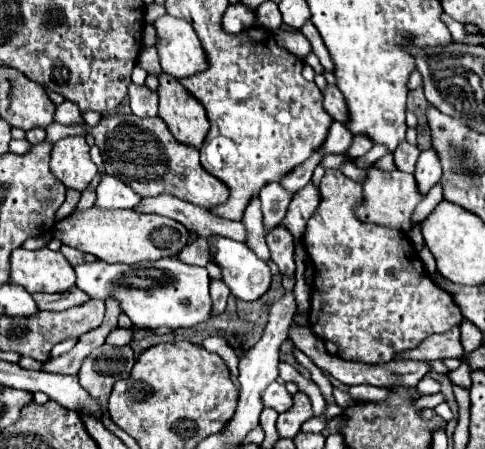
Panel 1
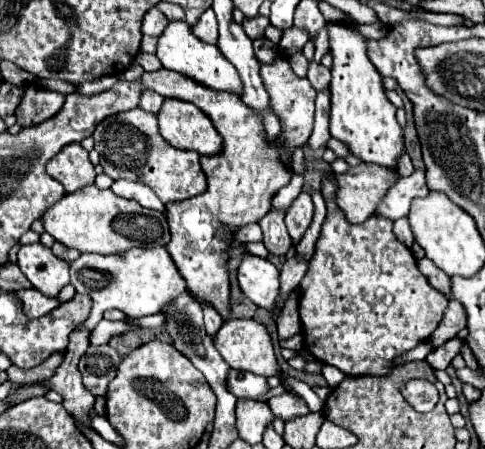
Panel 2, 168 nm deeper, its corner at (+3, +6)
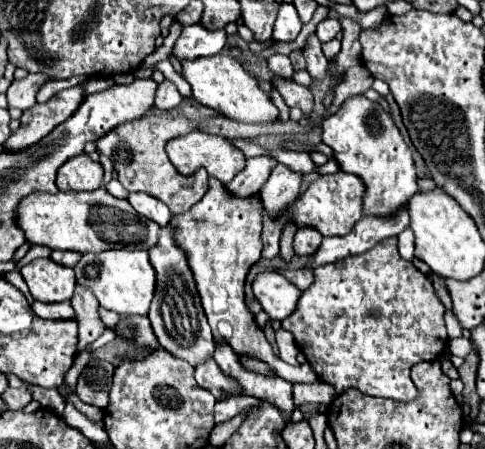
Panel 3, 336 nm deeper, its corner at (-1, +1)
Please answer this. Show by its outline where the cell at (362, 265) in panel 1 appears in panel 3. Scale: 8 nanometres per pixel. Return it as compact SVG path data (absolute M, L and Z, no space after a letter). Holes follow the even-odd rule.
M388 237L388 239L380 241L378 245L374 245L372 249L368 249L366 253L352 255L352 257L346 257L342 261L336 261L336 263L318 267L314 271L314 283L302 293L302 297L298 299L298 305L296 305L294 313L288 315L282 321L282 327L294 335L300 351L306 355L308 363L316 371L318 379L322 379L324 383L330 383L332 387L336 387L336 393L342 393L348 387L358 387L362 393L372 395L372 397L388 397L388 399L396 399L396 401L406 401L408 403L408 401L416 401L418 399L418 387L410 379L410 367L416 365L418 361L434 361L434 359L438 359L442 355L442 351L446 351L448 335L446 335L446 325L444 325L444 313L446 313L446 307L434 295L434 287L428 281L428 277L424 273L420 273L412 265L412 261L402 259L400 253L398 253L398 239L396 237Z

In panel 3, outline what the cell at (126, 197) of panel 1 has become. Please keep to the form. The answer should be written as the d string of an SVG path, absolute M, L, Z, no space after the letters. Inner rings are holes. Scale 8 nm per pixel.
M142 191L130 193L126 199L128 199L128 203L130 203L140 215L144 215L144 217L148 217L148 219L154 219L160 227L166 227L166 225L168 225L172 213L170 213L170 209L168 209L160 199L152 197L152 195L148 195L148 193L142 193Z

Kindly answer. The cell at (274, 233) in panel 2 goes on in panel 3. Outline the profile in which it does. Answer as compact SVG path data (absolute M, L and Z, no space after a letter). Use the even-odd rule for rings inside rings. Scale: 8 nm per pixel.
M278 165L274 167L274 171L270 173L270 179L264 183L264 187L260 189L262 201L266 211L278 219L282 215L282 211L296 201L298 191L300 191L300 181L302 175L294 173L292 169L288 169L286 165Z

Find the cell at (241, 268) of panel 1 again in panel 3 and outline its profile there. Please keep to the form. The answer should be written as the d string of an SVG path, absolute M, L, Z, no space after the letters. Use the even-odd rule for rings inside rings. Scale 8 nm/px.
M272 271L258 273L252 283L252 291L268 317L278 321L282 321L286 315L290 315L290 311L294 311L298 297L302 295L294 283Z

